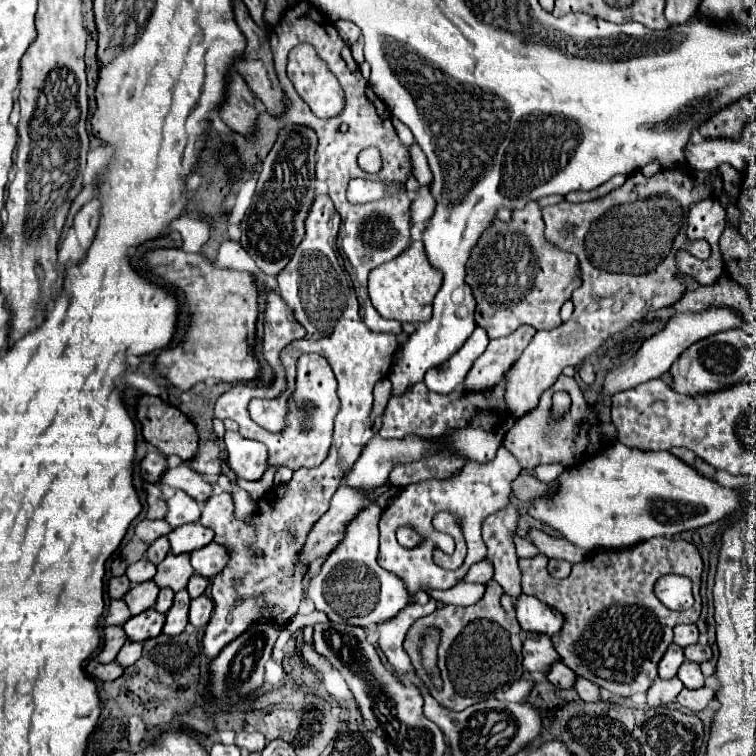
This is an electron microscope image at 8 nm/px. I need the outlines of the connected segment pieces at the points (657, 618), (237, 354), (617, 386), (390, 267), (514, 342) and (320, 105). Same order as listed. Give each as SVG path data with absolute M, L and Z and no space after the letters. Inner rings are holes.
M659 536L627 550L599 550L591 554L585 562L573 564L573 570L565 580L557 580L547 572L547 558L543 554L535 558L521 558L519 568L521 592L539 598L541 602L559 610L565 616L563 628L557 632L557 636L551 638L557 654L561 656L561 662L567 664L567 668L571 668L577 676L591 680L593 684L613 692L615 696L633 696L637 692L647 692L657 678L657 664L663 658L663 652L673 642L675 624L695 624L701 614L699 576L703 570L703 562L697 548L685 540ZM665 574L683 574L691 580L695 604L689 610L681 610L677 614L675 610L665 608L657 600L653 586Z
M177 248L153 250L145 256L155 276L185 292L191 326L183 346L167 348L157 358L157 370L179 390L191 390L209 378L221 382L253 382L261 376L261 364L253 356L255 324L259 316L259 290L251 272L217 268L203 254L187 254Z
M709 308L707 312L701 312L701 314L679 312L665 324L665 328L659 334L655 334L651 340L643 342L641 348L629 360L625 360L619 368L613 368L611 372L607 372L607 376L603 380L603 386L601 386L601 394L613 396L617 392L635 388L635 386L639 386L647 380L661 378L671 368L671 364L677 360L677 356L683 350L687 350L691 344L695 344L695 342L699 342L699 340L703 340L711 334L731 330L731 328L739 328L739 326L743 326L743 320L729 308Z
M411 242L409 248L403 254L399 254L395 260L385 262L375 270L371 270L369 274L371 304L387 320L427 322L431 318L433 298L439 292L441 282L443 282L443 274L429 264L423 244Z
M521 326L511 336L491 340L487 350L475 360L471 372L467 374L463 382L465 390L485 392L493 388L501 380L503 372L519 360L521 352L525 350L525 346L531 342L533 336L535 330L531 326Z
M311 44L295 46L293 54L288 59L287 74L291 78L291 82L295 84L299 96L311 106L315 116L319 116L319 118L335 118L335 116L339 116L339 112L343 112L343 108L345 108L343 88L341 88L339 80L335 78L335 74L327 68L327 64L317 56L315 48L311 48Z

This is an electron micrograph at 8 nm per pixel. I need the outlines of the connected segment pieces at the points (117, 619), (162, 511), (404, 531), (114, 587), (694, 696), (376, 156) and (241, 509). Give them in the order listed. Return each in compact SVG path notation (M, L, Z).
M111 600L111 606L109 606L109 614L105 618L105 624L111 626L111 624L119 624L123 626L133 614L129 612L127 604L123 600Z
M147 484L147 506L149 506L147 518L151 518L151 520L165 518L167 502L165 502L165 498L161 500L161 488L155 484Z
M399 526L399 530L397 530L397 540L399 540L399 544L405 546L405 548L415 548L415 546L419 546L425 538L423 538L413 526Z
M127 576L111 578L111 582L109 582L109 596L111 598L123 598L129 588L131 588L131 580Z
M703 686L703 688L699 688L699 690L687 690L687 688L683 688L683 690L679 692L679 696L677 696L677 702L679 702L683 708L691 710L691 712L699 712L699 710L703 710L713 698L715 698L715 690L713 690L713 688L707 688L707 686Z
M369 148L369 158L363 160L363 162L359 162L359 166L361 166L363 172L379 174L379 170L381 170L381 166L383 166L383 160L381 160L379 150L377 150L377 148Z
M239 489L232 493L232 499L235 508L235 516L240 520L248 520L249 516L257 509L255 502L244 489Z

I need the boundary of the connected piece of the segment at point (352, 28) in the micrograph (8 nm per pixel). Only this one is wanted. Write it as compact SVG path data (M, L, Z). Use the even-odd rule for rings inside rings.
M339 20L339 22L335 22L335 26L337 26L339 34L343 36L343 40L345 40L347 44L355 44L357 38L361 36L359 28L357 28L355 24L351 24L351 22L343 22L343 20Z

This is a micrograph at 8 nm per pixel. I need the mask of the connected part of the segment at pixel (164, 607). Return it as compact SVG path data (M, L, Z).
M161 588L155 608L157 608L159 612L163 612L163 614L165 614L165 612L171 608L171 604L173 604L173 596L175 596L175 592L173 592L171 588Z

